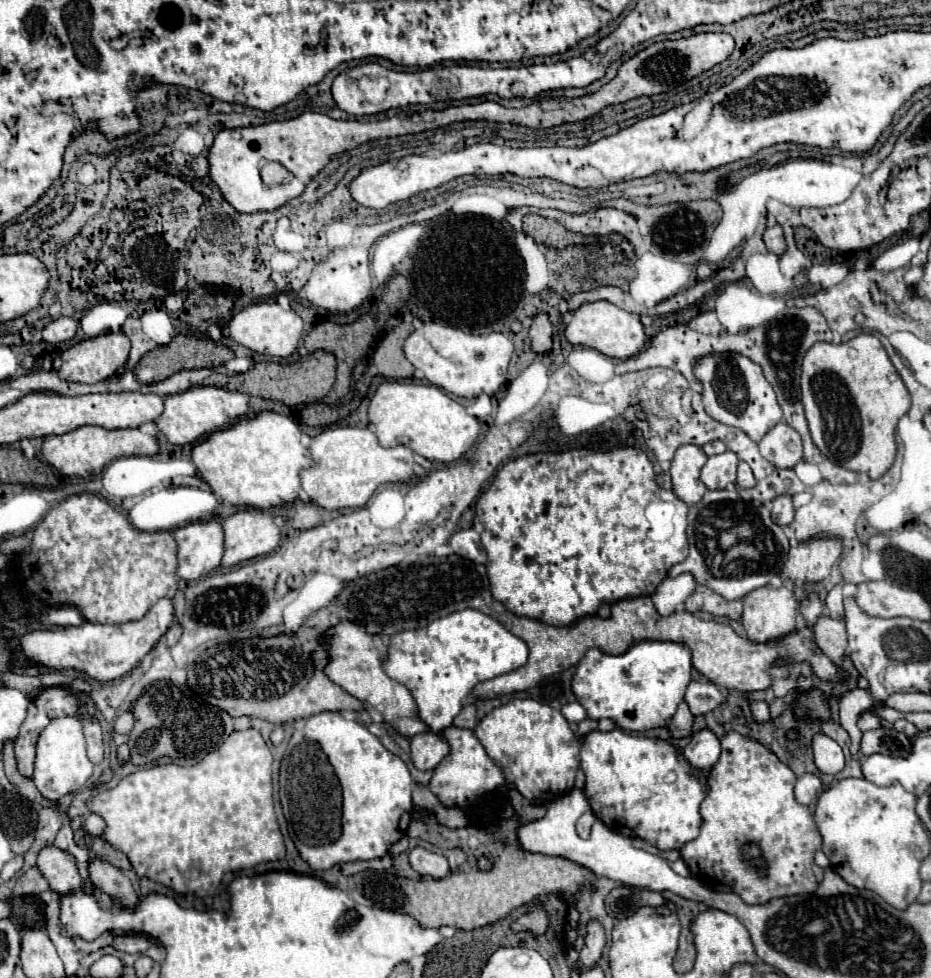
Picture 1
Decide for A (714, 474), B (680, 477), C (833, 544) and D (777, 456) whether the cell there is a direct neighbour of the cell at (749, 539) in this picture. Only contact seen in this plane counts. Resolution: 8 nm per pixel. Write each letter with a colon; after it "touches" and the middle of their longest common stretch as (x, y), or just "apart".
A: touches (717, 488)
B: touches (699, 500)
C: touches (783, 566)
D: apart

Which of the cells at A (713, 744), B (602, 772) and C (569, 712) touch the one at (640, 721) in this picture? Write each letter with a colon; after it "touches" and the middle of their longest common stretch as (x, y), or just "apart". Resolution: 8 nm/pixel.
A: apart
B: touches (624, 729)
C: touches (584, 708)

